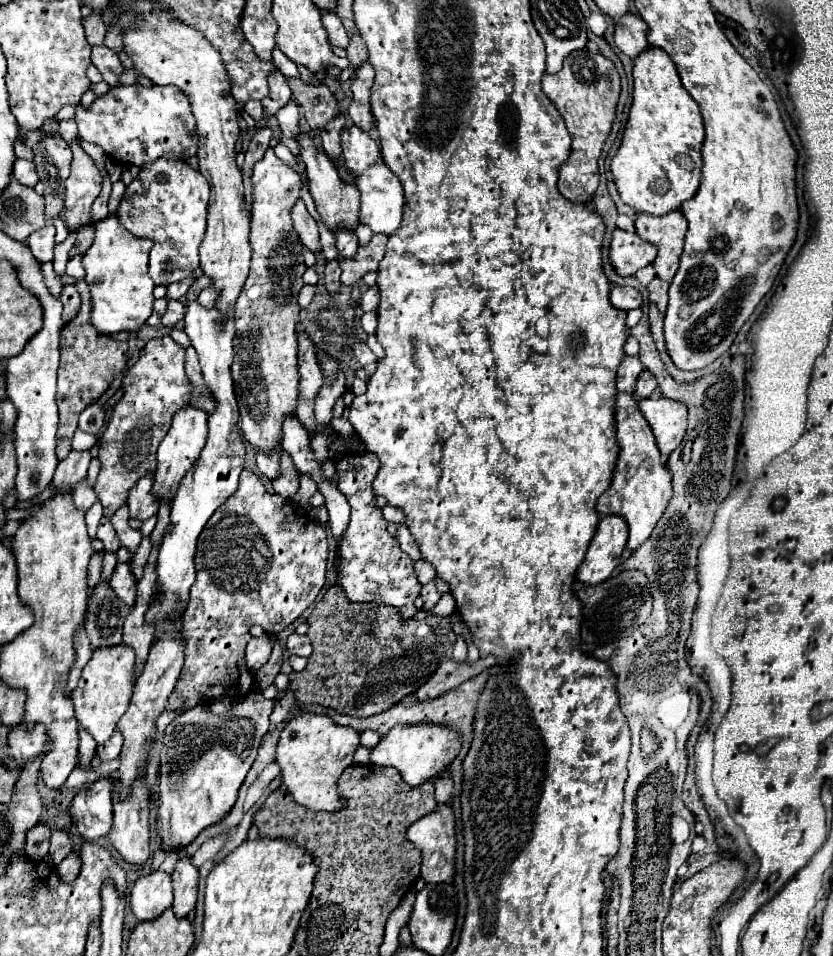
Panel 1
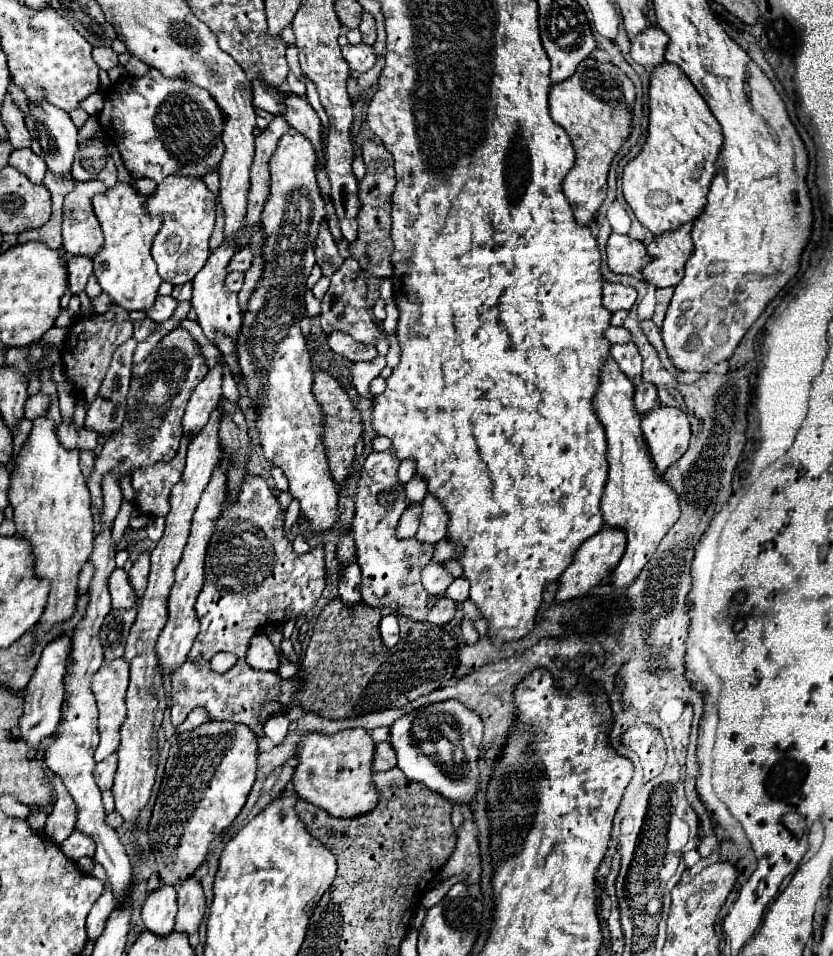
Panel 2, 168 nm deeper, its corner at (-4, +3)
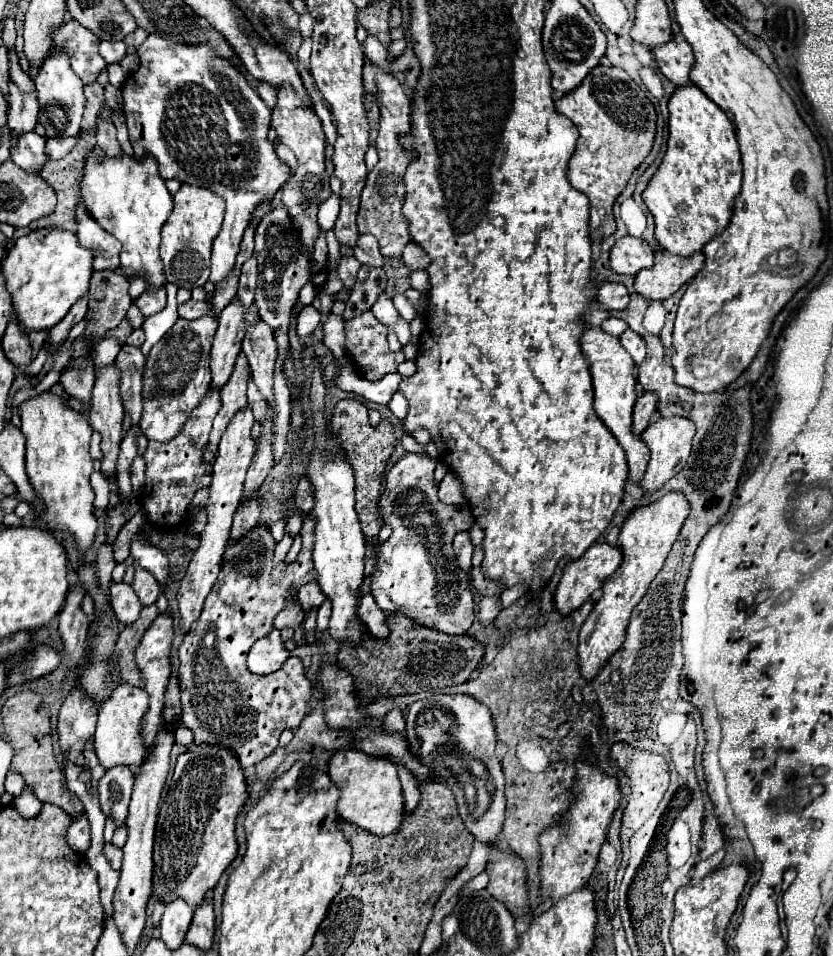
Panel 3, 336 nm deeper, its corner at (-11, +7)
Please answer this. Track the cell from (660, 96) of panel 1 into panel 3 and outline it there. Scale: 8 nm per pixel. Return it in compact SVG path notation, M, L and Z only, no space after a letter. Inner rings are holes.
M693 82L675 88L669 98L669 142L663 162L657 172L651 176L643 190L643 202L655 218L655 238L659 244L675 254L691 256L701 250L707 240L715 234L723 232L731 216L731 202L739 194L741 188L741 160L739 160L739 144L733 130L733 124L725 116L725 112L709 100L705 92Z

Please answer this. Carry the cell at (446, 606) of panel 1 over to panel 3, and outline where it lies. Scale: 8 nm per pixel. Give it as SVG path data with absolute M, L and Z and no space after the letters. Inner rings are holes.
M405 452L387 472L379 500L383 524L391 526L391 536L379 544L375 570L371 574L371 594L385 612L403 612L415 622L445 634L467 634L473 624L473 592L469 574L457 566L451 548L457 532L473 526L469 508L447 506L437 500L433 470L437 460L427 454Z

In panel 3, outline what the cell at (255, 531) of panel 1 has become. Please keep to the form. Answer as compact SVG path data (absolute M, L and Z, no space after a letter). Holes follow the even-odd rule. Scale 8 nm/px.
M259 522L253 530L249 530L239 540L231 542L225 548L221 572L217 578L215 588L209 592L203 612L199 620L191 626L191 632L185 636L181 648L179 648L179 688L181 688L181 724L191 728L195 734L195 744L223 744L239 754L239 762L243 768L261 762L265 756L269 756L279 742L279 736L285 728L299 728L303 722L309 702L313 696L313 680L307 678L303 662L301 660L287 660L283 668L269 676L259 676L249 672L245 658L249 648L255 640L267 636L273 630L275 616L293 600L297 590L317 580L317 572L313 568L311 560L311 544L313 544L313 528L309 522L309 528L303 528L305 540L309 538L309 544L303 544L299 556L295 562L275 562L273 550L275 540L271 536L271 530L265 522Z

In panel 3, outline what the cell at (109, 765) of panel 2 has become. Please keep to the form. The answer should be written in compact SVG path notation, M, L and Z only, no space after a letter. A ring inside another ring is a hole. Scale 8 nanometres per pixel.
M129 766L107 768L103 778L99 780L97 790L99 790L101 810L107 816L113 816L117 820L117 826L123 824L127 818L131 788L133 788L133 770Z

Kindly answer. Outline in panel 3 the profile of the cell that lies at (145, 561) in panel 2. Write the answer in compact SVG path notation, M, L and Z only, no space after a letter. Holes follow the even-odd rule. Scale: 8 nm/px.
M141 566L135 568L133 590L135 590L135 594L139 596L139 600L141 600L143 606L155 604L155 600L159 598L159 584L157 584L155 576L153 576L149 570L141 568Z

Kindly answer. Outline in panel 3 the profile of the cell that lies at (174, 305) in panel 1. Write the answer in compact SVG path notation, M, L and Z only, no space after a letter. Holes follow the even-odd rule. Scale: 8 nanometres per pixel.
M159 288L155 292L143 292L139 298L137 298L137 306L141 310L141 314L147 318L147 316L153 316L157 312L161 312L167 304L167 296L165 296L165 288Z

